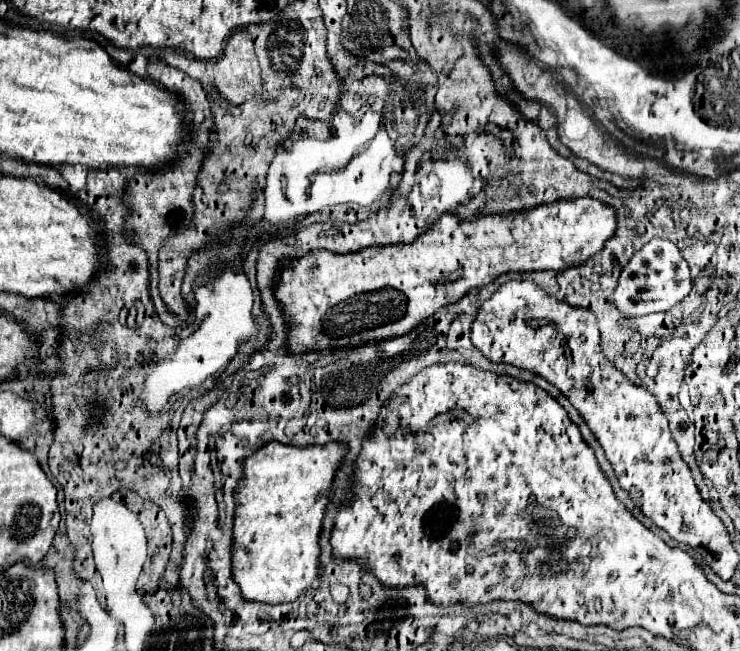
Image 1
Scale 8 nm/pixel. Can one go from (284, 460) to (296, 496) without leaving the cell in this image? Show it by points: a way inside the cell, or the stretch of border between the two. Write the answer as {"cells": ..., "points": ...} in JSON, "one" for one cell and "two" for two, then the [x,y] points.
{"cells":"one","points":[[295,476]]}

